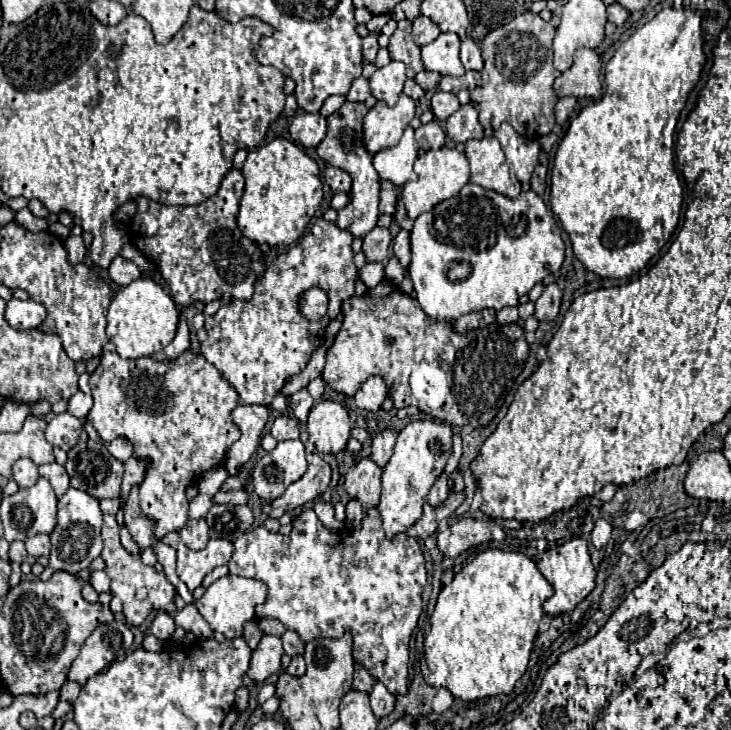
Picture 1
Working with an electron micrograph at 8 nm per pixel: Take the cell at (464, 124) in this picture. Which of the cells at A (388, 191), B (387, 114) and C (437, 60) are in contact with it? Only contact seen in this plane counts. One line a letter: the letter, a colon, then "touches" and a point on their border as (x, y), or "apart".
A: apart
B: apart
C: apart

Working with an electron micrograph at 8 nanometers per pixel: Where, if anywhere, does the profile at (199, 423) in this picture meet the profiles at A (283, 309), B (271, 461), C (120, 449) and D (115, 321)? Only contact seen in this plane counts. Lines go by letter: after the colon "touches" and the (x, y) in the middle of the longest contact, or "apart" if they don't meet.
A: touches (220, 374)
B: apart
C: touches (126, 438)
D: touches (130, 358)

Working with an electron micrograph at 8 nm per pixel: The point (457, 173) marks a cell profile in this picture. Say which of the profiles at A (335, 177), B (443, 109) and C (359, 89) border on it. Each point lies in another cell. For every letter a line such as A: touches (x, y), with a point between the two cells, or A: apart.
A: apart
B: apart
C: apart

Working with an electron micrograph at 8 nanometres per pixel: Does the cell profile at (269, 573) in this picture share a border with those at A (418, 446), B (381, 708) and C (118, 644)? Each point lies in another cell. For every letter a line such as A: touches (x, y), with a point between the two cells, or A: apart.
A: touches (383, 528)
B: touches (385, 687)
C: apart

